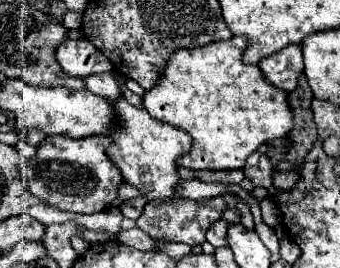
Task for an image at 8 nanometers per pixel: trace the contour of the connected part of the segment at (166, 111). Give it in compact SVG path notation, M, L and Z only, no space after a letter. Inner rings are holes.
M232 37L226 41L214 41L202 47L194 49L178 49L168 59L164 75L160 83L144 93L144 105L146 111L162 121L172 123L174 127L186 131L192 135L194 145L190 153L182 155L178 159L180 167L188 167L194 171L200 169L242 169L246 165L246 159L266 141L282 139L290 133L292 115L290 105L286 103L288 91L282 91L280 87L274 87L272 83L266 83L266 77L262 77L262 71L258 65L246 65L242 63L242 55L246 51L246 37Z

